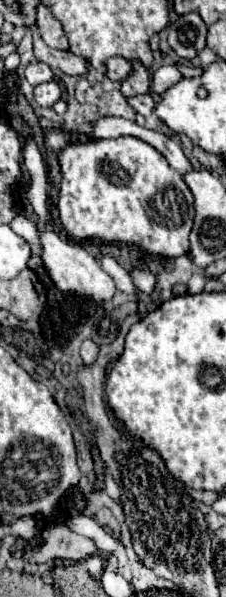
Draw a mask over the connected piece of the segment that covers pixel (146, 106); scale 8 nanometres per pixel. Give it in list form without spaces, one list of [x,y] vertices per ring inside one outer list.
[[[134,95],[134,97],[128,97],[128,105],[136,113],[152,113],[156,101],[150,95]]]

